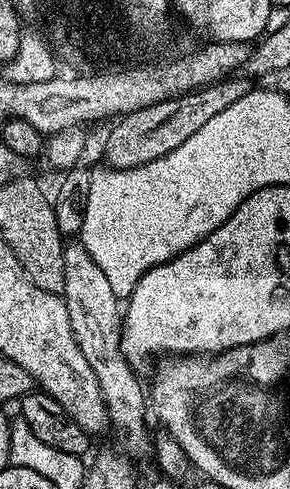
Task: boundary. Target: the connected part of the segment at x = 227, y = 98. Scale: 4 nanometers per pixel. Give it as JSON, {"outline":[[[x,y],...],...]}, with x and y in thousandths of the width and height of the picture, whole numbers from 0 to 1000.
{"outline":[[[810,155],[724,172],[710,180],[683,180],[666,188],[641,188],[631,196],[607,196],[500,217],[469,229],[448,229],[414,239],[386,258],[383,272],[369,278],[369,297],[355,311],[369,317],[366,333],[390,344],[469,344],[500,339],[624,299],[638,282],[666,282],[721,241],[762,233],[803,209],[845,200],[845,192],[872,186],[872,172],[862,162],[838,155]]]}

